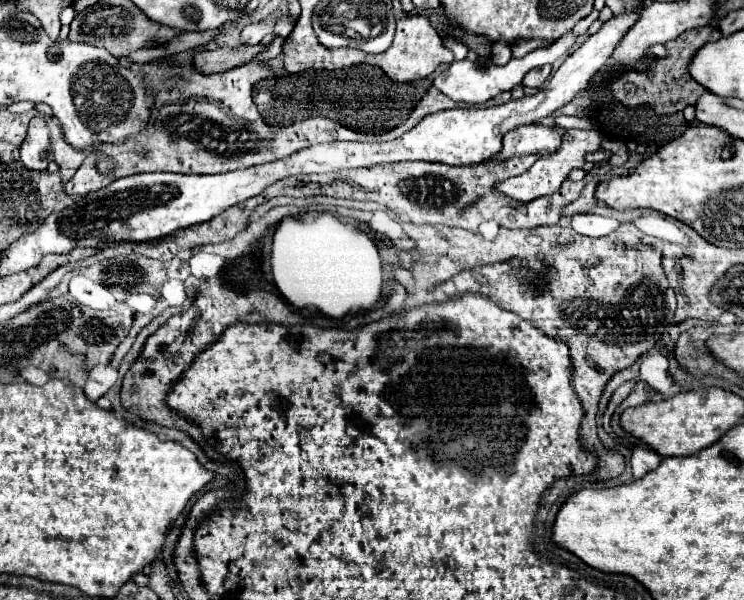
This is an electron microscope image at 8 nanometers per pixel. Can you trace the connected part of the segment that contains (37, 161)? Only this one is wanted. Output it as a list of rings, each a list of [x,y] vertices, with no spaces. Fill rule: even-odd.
[[[33,117],[27,129],[27,137],[21,145],[21,161],[27,169],[45,171],[49,165],[51,133],[43,117]]]

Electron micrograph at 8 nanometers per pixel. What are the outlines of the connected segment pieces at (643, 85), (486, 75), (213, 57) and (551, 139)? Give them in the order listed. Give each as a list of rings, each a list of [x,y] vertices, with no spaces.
[[[711,25],[693,29],[693,31],[685,31],[683,35],[679,35],[679,39],[665,43],[667,57],[651,63],[647,67],[647,71],[625,71],[623,75],[613,77],[607,85],[607,89],[619,103],[623,103],[629,109],[649,107],[659,115],[671,115],[671,113],[683,111],[687,105],[695,105],[697,99],[701,97],[701,93],[705,91],[703,85],[699,85],[695,79],[691,79],[691,75],[687,73],[687,65],[699,47],[703,47],[705,43],[717,41],[719,37],[721,37],[719,29],[711,27]]]
[[[567,33],[567,35],[563,35],[557,43],[553,43],[549,49],[535,49],[535,51],[527,53],[527,55],[521,57],[521,59],[511,59],[507,65],[495,65],[495,63],[491,63],[491,65],[487,65],[487,67],[481,67],[479,63],[469,61],[469,59],[453,61],[451,67],[449,67],[447,71],[443,71],[443,73],[433,81],[433,85],[435,85],[441,93],[445,93],[449,99],[453,99],[453,101],[463,101],[463,103],[469,103],[469,105],[481,105],[481,103],[485,103],[485,101],[489,101],[489,99],[495,99],[495,97],[501,95],[503,91],[511,91],[513,87],[521,85],[521,81],[523,81],[523,77],[525,77],[527,71],[531,71],[531,69],[535,69],[535,67],[539,67],[539,65],[543,65],[543,63],[553,63],[553,61],[557,61],[561,55],[565,55],[565,53],[571,49],[573,43],[575,43],[575,37],[573,37],[571,33]]]
[[[241,45],[241,47],[217,47],[213,51],[199,51],[193,55],[193,65],[203,75],[211,73],[223,73],[233,67],[241,67],[249,63],[259,51],[263,51],[263,45]]]
[[[523,125],[513,131],[509,131],[503,137],[503,151],[497,155],[497,159],[511,159],[515,155],[549,155],[559,147],[563,139],[563,129],[559,127],[547,127],[547,125]]]

